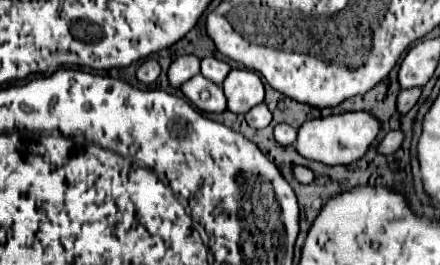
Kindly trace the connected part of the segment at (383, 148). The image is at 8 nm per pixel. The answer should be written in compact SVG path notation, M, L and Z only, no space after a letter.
M390 131L390 133L378 143L376 151L378 151L380 155L392 155L392 153L402 145L402 139L404 139L404 135L402 135L400 131Z

